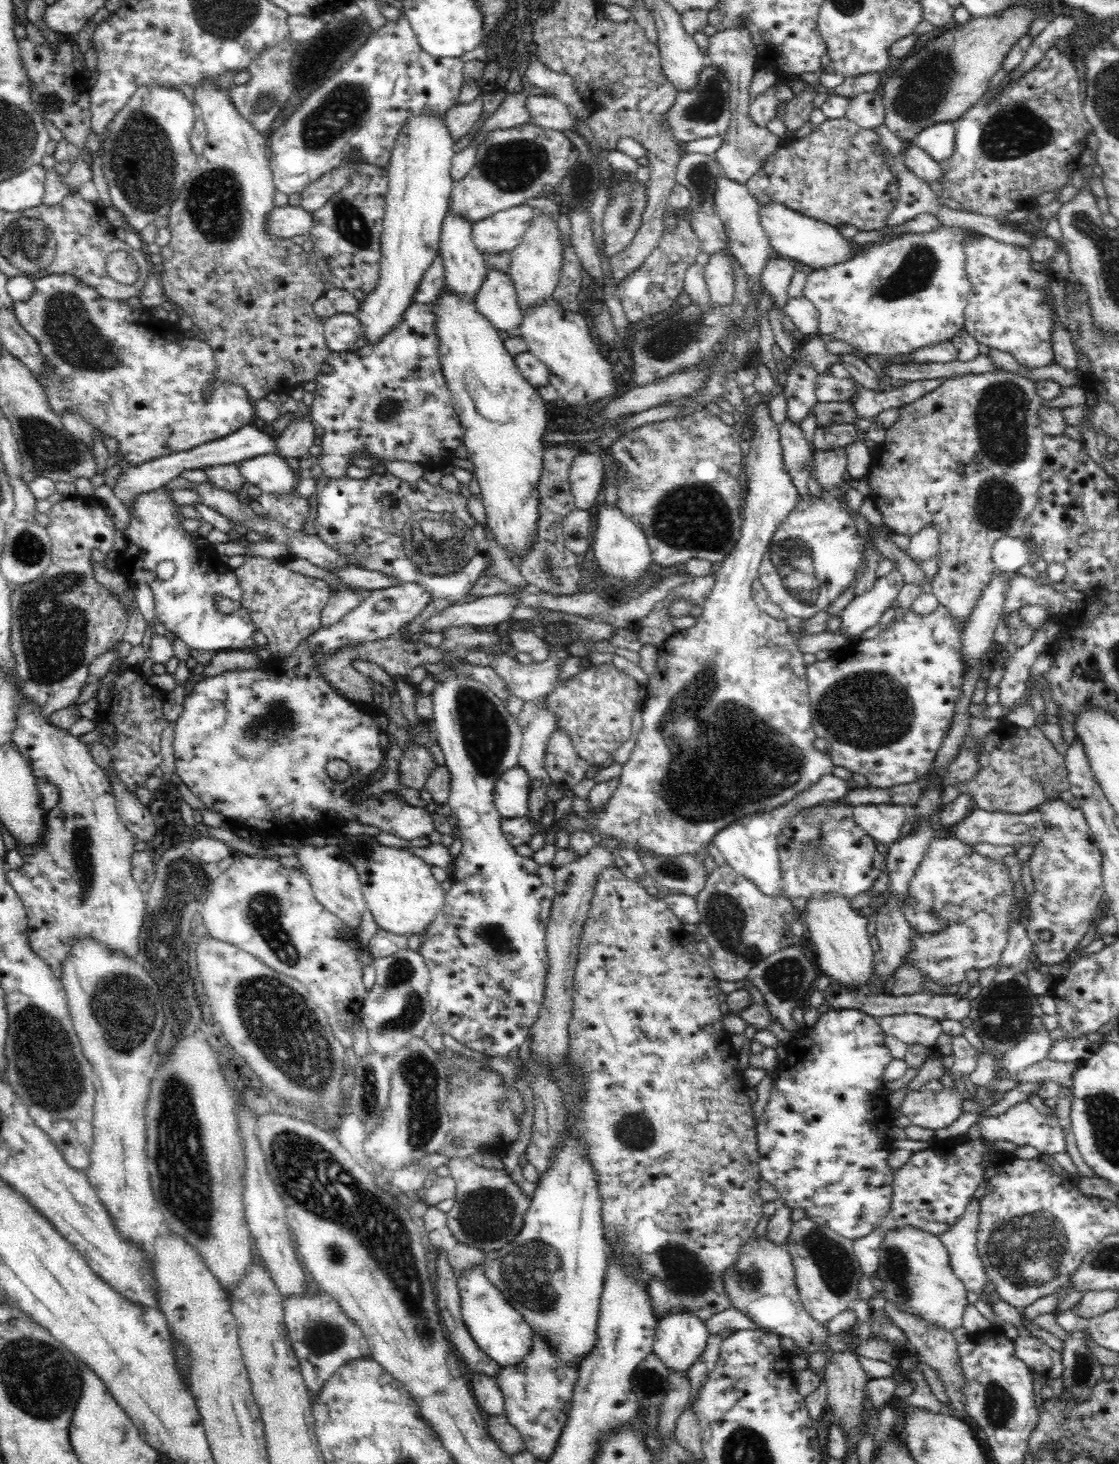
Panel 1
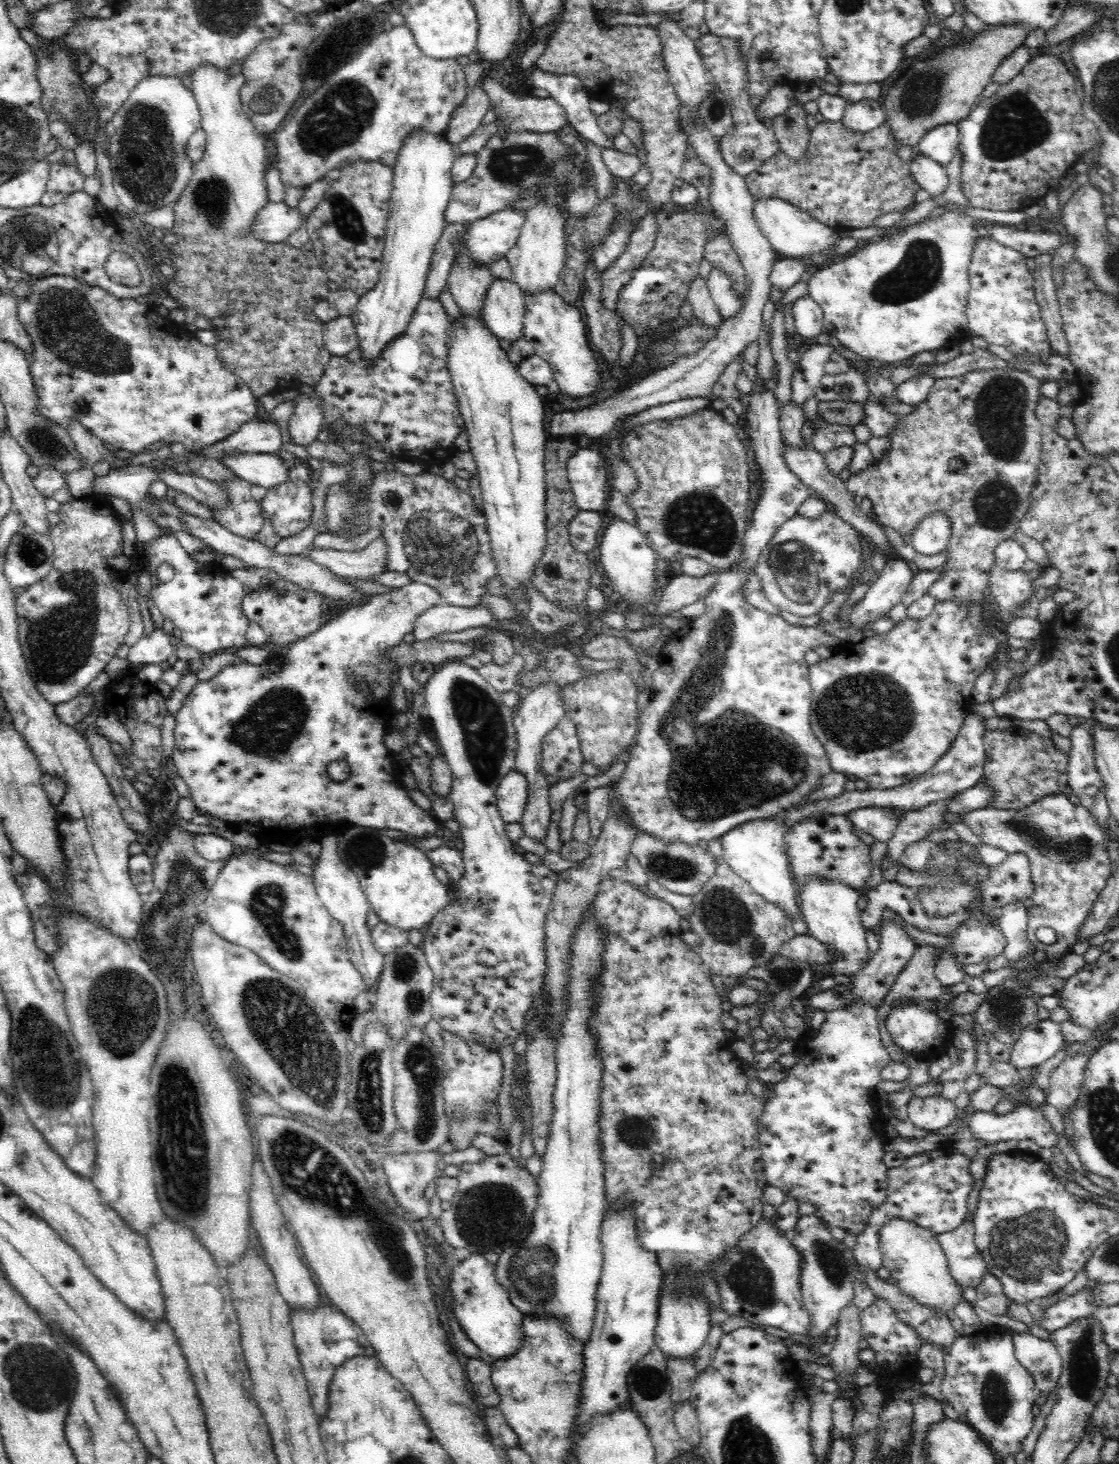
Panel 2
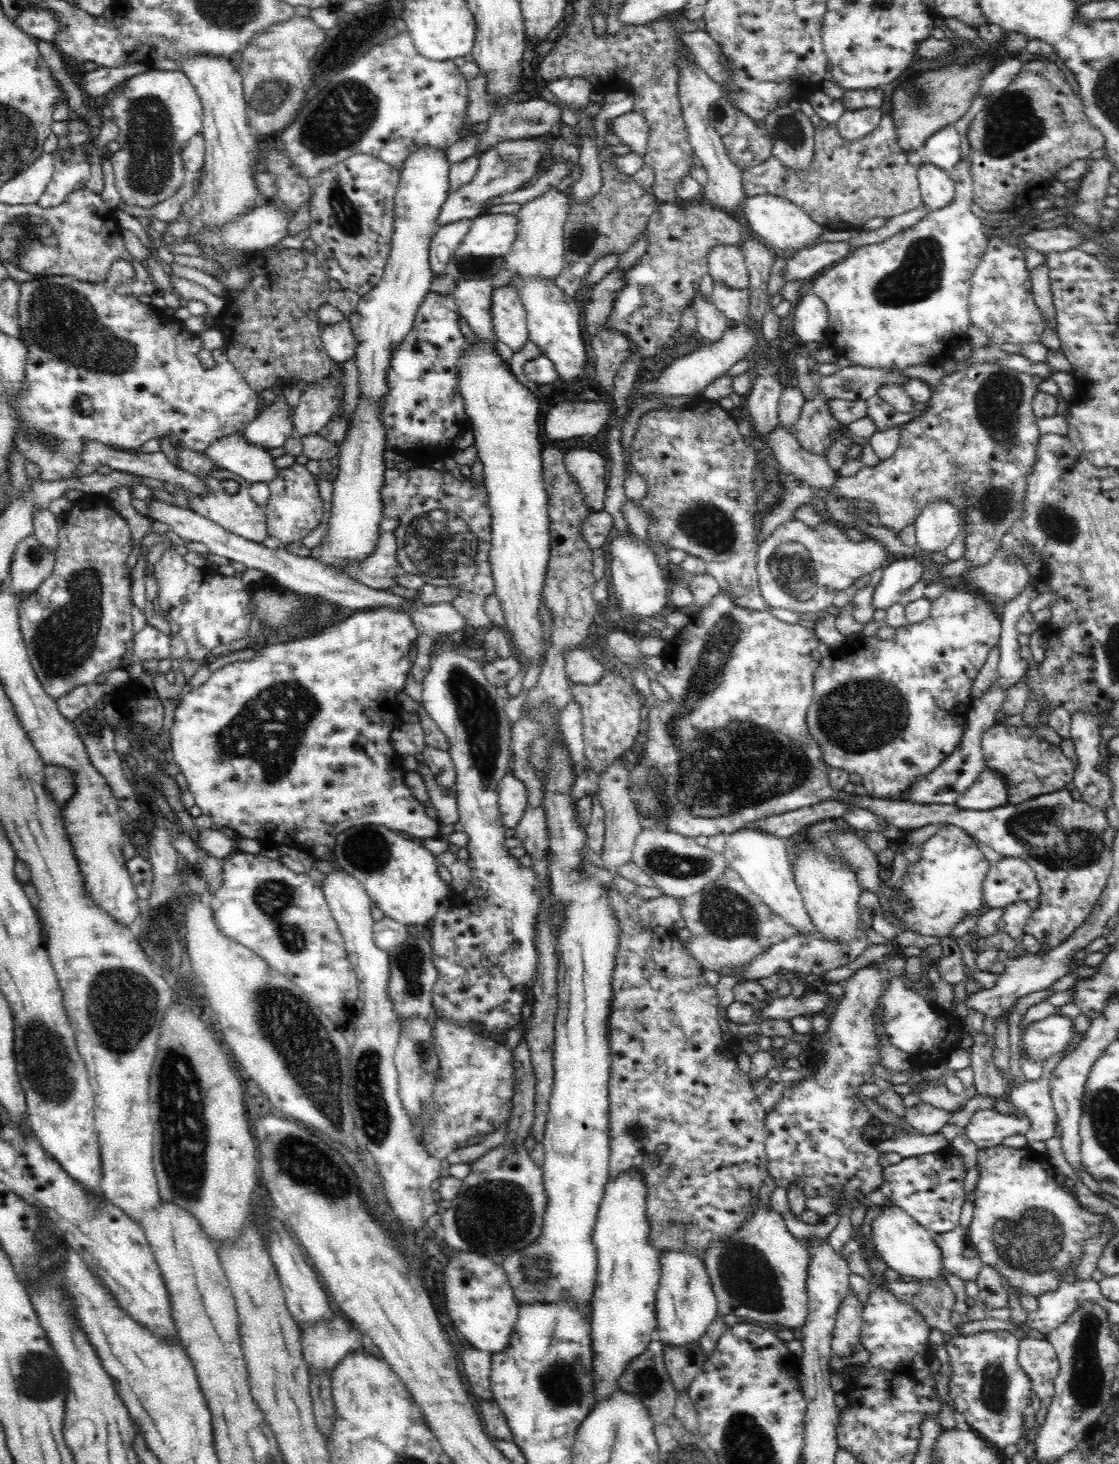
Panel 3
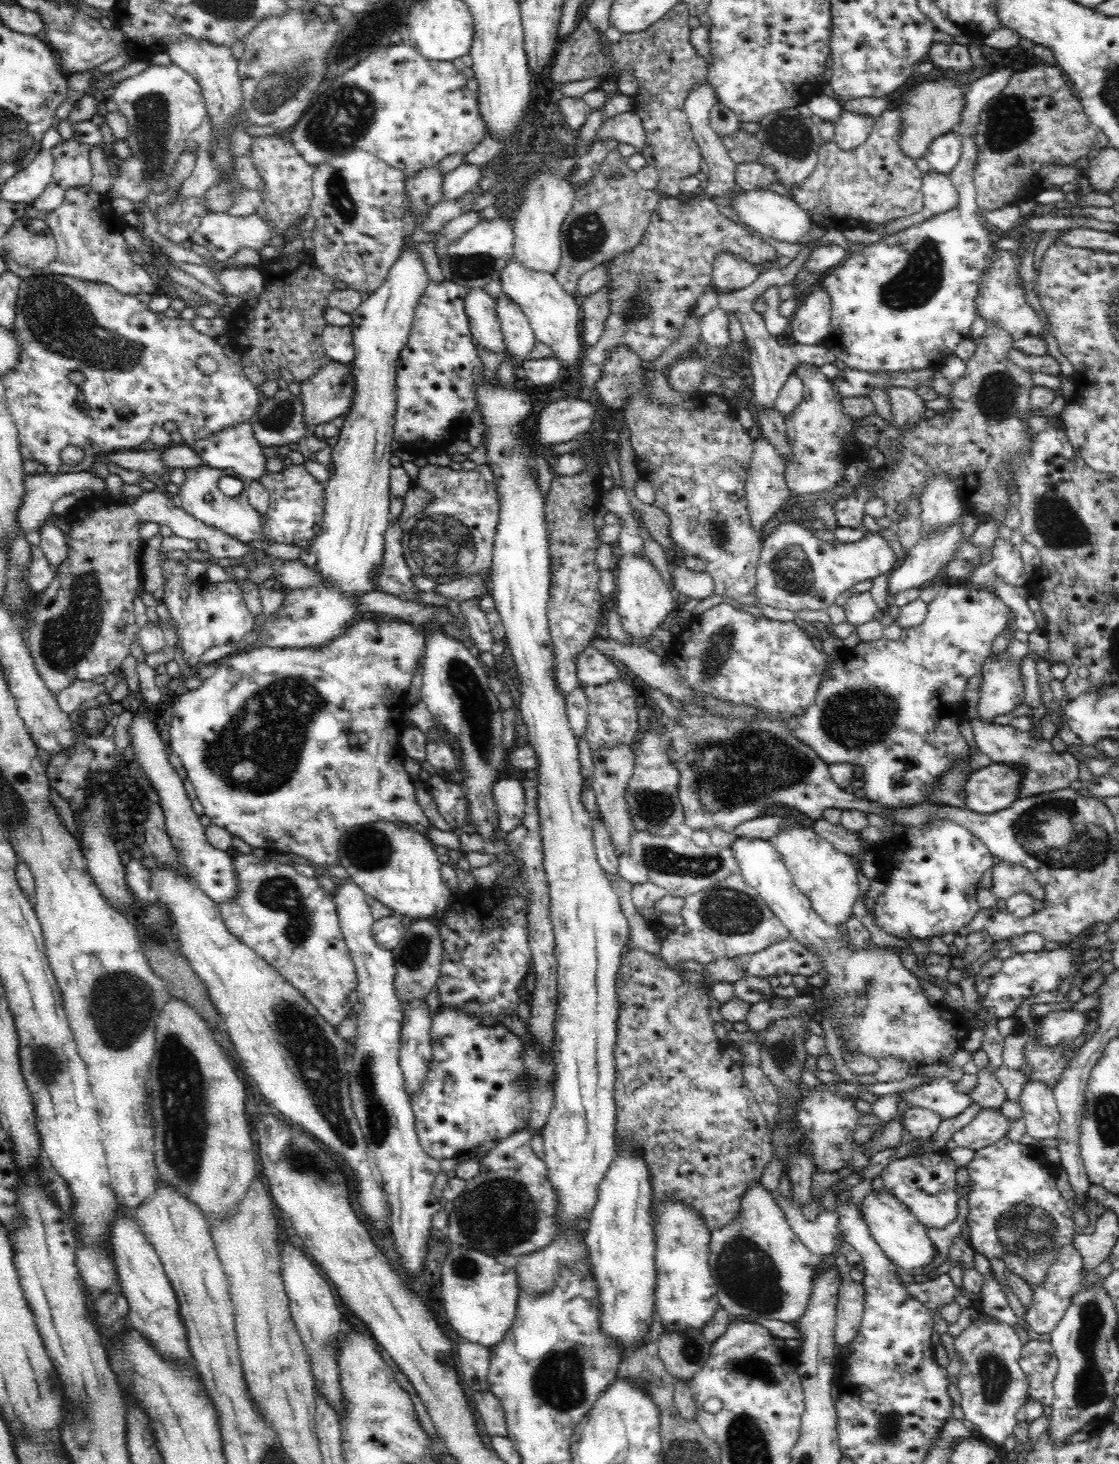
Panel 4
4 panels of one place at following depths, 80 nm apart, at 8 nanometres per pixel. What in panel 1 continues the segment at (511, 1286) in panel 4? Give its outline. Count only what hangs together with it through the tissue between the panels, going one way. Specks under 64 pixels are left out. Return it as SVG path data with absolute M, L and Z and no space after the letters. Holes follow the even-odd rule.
M484 1267L474 1268L458 1276L458 1288L461 1296L461 1311L464 1324L482 1352L485 1352L500 1368L515 1367L530 1354L533 1332L524 1317L516 1312L502 1293L486 1279Z

